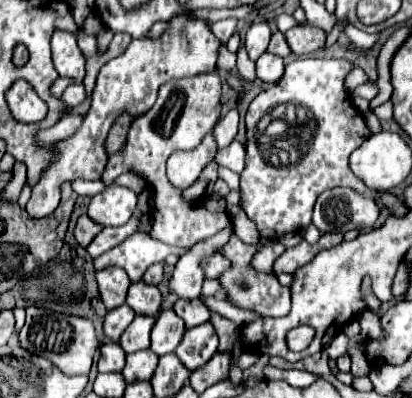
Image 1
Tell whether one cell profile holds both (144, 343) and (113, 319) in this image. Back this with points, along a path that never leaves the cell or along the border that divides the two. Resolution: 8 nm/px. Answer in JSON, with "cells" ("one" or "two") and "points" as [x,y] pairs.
{"cells":"two","points":[[119,342],[122,333],[124,333],[124,331],[126,331],[126,329],[134,322],[134,317],[136,317],[137,314]]}

